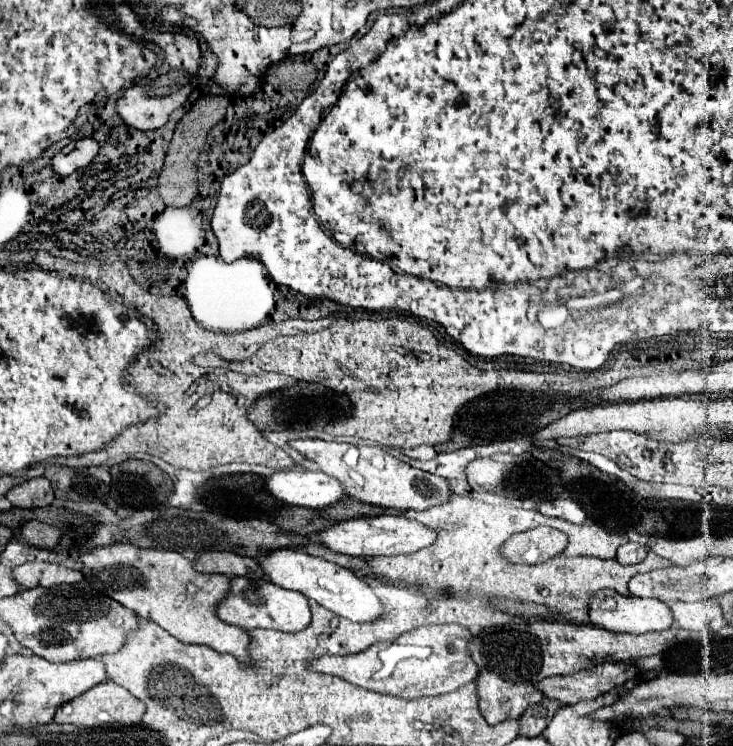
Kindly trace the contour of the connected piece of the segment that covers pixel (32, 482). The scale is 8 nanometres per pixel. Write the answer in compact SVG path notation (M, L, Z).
M45 477L29 479L27 483L21 483L19 487L13 487L5 495L13 507L21 509L33 509L33 507L47 507L53 503L53 489L51 483Z

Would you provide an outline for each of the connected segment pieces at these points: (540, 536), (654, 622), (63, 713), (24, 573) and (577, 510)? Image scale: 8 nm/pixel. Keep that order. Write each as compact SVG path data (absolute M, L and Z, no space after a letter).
M535 527L523 533L511 535L503 543L501 553L509 563L543 563L559 555L567 545L567 535L553 527Z
M601 589L591 595L589 599L589 619L593 625L613 631L613 633L651 633L651 631L663 631L673 625L673 613L671 609L659 601L659 599L641 599L641 597L625 597L611 589Z
M113 681L101 683L99 687L91 687L91 691L85 691L79 695L79 699L71 699L71 703L65 703L55 713L55 721L61 725L75 725L75 727L125 727L125 725L137 725L145 713L145 707L139 699L135 699L125 687L119 687Z
M25 563L15 567L13 579L21 585L21 589L31 589L37 585L43 587L53 587L61 583L77 583L83 579L79 571L61 567L57 563Z
M553 499L553 501L543 501L543 503L537 503L535 507L541 515L547 515L547 517L561 517L565 521L571 521L571 523L585 523L587 515L585 511L571 499Z

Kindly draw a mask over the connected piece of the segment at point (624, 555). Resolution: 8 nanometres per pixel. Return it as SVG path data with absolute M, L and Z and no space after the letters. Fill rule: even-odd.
M623 543L619 549L617 549L617 561L621 565L633 565L633 563L639 563L643 557L647 555L647 547L641 545L641 543Z

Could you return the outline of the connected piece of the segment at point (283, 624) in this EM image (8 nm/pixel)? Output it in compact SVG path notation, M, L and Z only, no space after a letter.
M231 577L231 587L225 599L217 605L217 617L229 625L241 629L277 629L285 633L295 633L307 627L311 621L311 609L305 595L295 591L281 589L265 579L249 579L249 577Z

